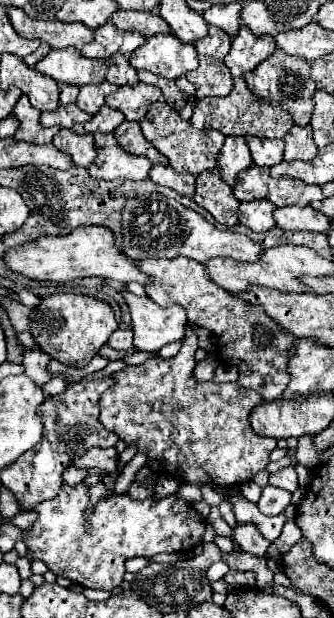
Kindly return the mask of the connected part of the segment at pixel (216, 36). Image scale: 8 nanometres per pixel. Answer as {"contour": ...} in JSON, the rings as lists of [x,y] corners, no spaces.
{"contour":[[[209,25],[209,33],[203,39],[195,41],[199,53],[199,67],[187,73],[187,79],[197,87],[195,97],[225,97],[233,89],[233,79],[223,63],[223,57],[229,53],[231,37],[225,35],[219,27]]]}

